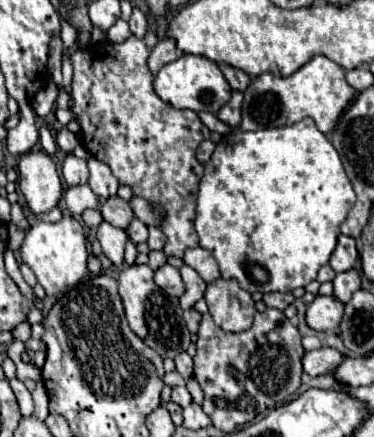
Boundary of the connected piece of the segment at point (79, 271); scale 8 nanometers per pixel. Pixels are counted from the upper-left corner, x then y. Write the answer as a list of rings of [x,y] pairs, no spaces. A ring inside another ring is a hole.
[[[70,215],[62,217],[62,221],[58,221],[58,223],[36,221],[30,227],[30,231],[26,233],[24,245],[20,249],[22,263],[26,263],[34,271],[38,283],[44,287],[48,297],[56,297],[62,292],[76,287],[82,277],[88,273],[88,269],[86,269],[88,251],[86,251],[84,239],[86,239],[86,235],[84,235],[82,225]]]

